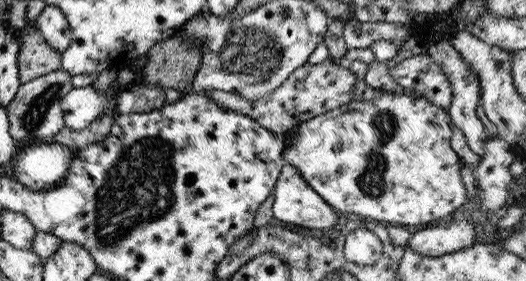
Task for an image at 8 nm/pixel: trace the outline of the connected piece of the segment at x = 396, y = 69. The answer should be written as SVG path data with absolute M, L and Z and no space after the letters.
M430 53L410 56L389 68L390 77L406 91L424 95L434 105L448 109L452 101L452 87L442 73L440 63Z

